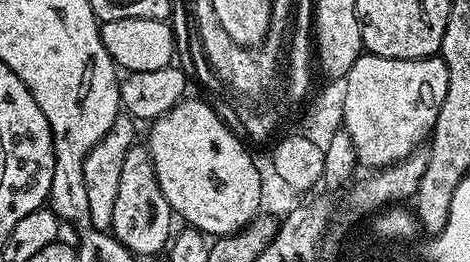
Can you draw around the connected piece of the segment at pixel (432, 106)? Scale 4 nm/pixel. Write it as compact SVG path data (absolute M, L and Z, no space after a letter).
M364 54L353 62L346 74L345 110L342 127L356 148L358 163L367 170L378 170L396 164L411 155L428 139L437 122L437 114L445 102L449 74L447 64L438 55L427 56L423 60L394 60L384 56Z

